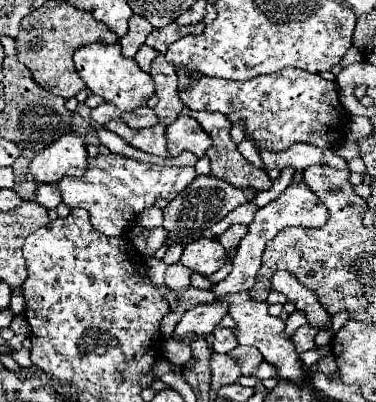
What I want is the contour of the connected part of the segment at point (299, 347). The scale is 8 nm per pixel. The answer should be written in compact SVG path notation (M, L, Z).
M312 325L300 327L300 329L294 333L294 337L292 337L292 341L294 341L294 345L296 345L296 351L302 353L302 351L306 351L306 349L312 349L315 344L315 336L320 329L322 329L322 327L312 327Z

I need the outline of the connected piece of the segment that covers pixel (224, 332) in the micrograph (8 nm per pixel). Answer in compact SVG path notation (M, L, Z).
M220 327L214 329L214 333L212 333L212 349L216 353L228 353L236 345L238 345L238 341L234 339L232 329L220 329Z

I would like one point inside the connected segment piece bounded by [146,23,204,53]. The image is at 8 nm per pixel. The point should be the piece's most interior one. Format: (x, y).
(160, 39)

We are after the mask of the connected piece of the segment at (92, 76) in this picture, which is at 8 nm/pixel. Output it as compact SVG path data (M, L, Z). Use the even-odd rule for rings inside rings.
M120 43L104 45L84 45L74 53L74 65L78 75L84 79L88 89L94 95L104 97L104 101L116 105L120 111L134 111L136 107L146 105L146 101L154 95L154 81L148 73L144 73L134 59L126 59L120 51Z

